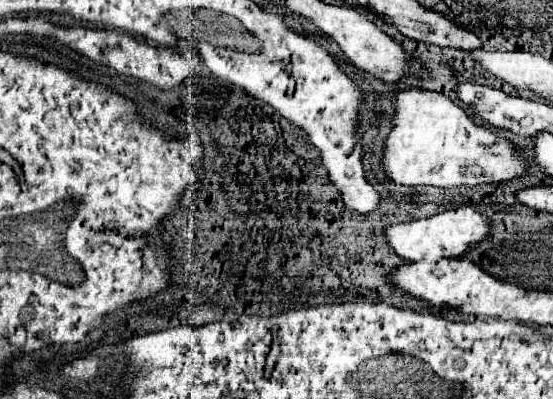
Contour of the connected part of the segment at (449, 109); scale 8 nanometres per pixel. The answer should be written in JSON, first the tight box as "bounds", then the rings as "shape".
{"bounds":[381,83,525,187],"shape":[[[391,83],[389,89],[395,95],[395,113],[391,131],[385,139],[381,167],[393,183],[455,187],[499,183],[523,175],[521,169],[525,167],[525,159],[513,145],[503,137],[473,125],[471,117],[445,95],[405,87],[403,83]]]}

